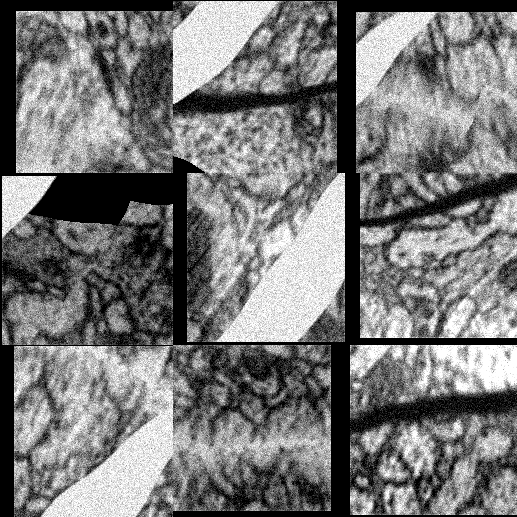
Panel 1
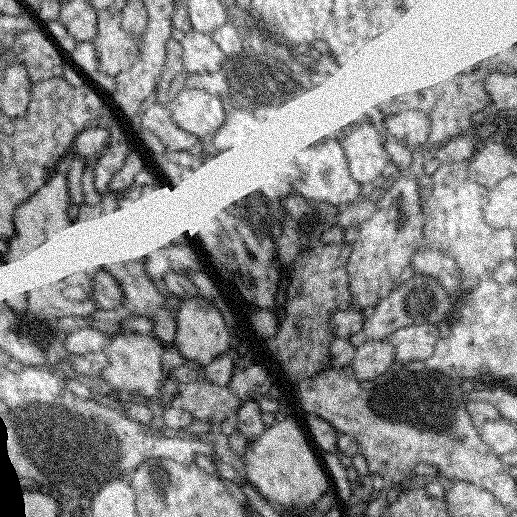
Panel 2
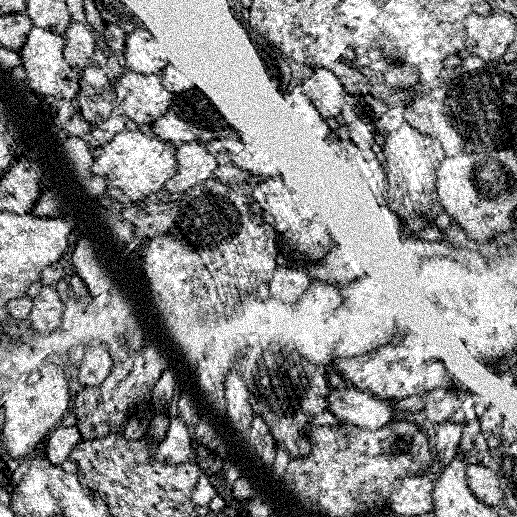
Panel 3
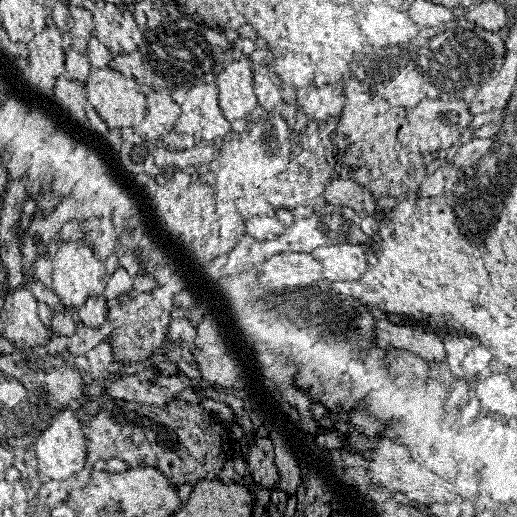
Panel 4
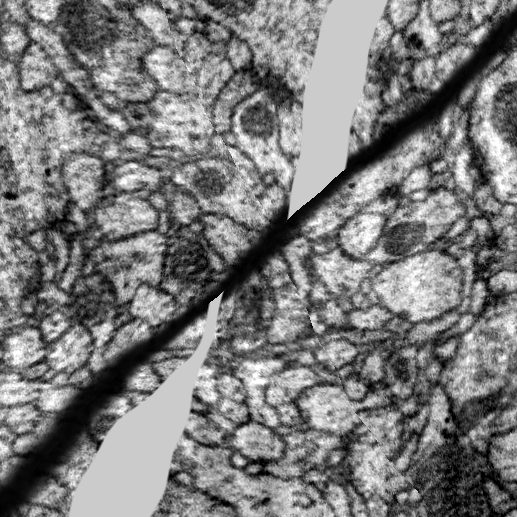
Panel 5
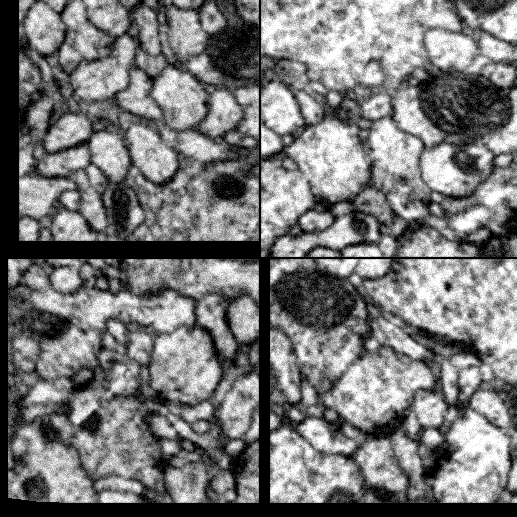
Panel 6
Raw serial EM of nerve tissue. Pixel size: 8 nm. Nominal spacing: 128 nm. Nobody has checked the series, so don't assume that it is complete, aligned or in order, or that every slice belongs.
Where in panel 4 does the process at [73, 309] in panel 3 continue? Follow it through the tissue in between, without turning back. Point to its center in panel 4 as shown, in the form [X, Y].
[62, 325]

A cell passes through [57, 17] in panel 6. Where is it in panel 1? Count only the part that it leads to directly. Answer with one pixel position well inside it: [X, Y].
[398, 325]

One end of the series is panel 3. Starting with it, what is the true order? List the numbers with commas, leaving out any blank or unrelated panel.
3, 6, 4, 2, 5, 1

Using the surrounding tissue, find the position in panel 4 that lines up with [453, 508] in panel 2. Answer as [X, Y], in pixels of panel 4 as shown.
[379, 473]

